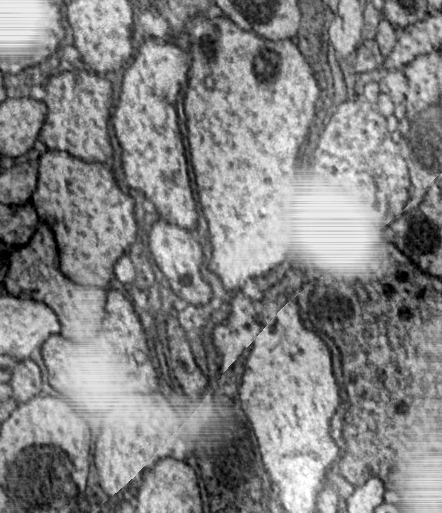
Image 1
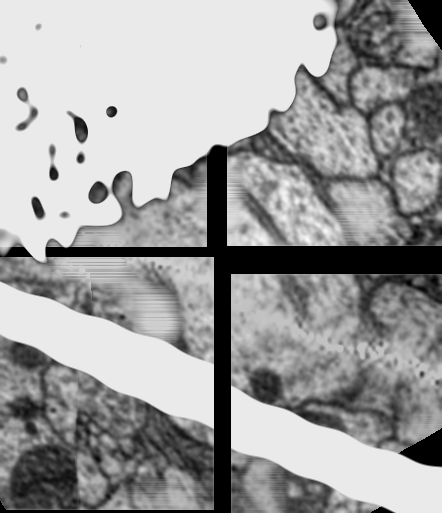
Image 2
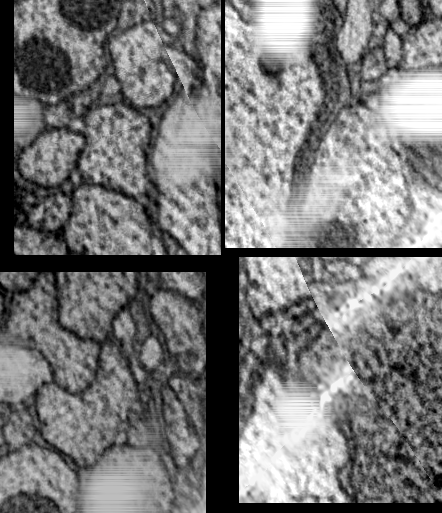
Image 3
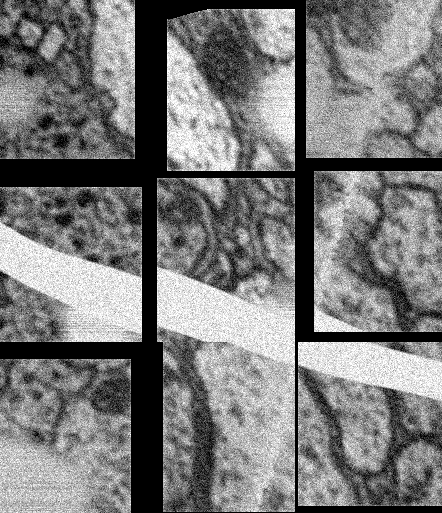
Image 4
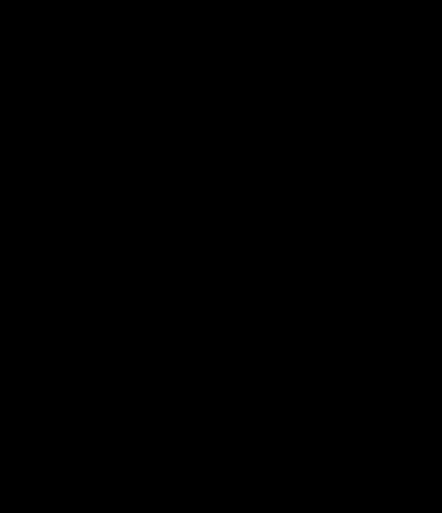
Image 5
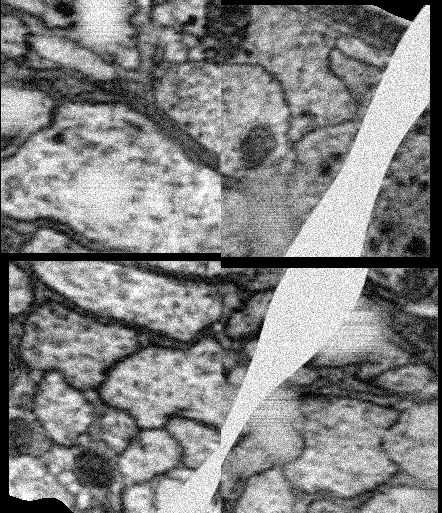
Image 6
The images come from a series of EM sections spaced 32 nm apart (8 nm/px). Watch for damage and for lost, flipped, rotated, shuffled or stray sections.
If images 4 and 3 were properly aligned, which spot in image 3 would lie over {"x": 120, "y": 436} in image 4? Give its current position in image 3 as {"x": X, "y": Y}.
{"x": 345, "y": 196}

